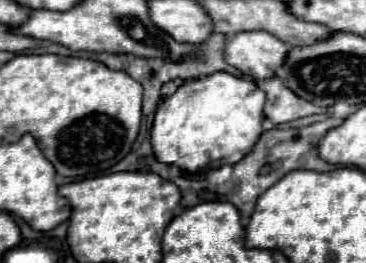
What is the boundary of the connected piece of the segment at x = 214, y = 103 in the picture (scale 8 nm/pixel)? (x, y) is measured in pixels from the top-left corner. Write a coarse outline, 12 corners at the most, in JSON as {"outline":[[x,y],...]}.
{"outline":[[224,71],[166,97],[156,159],[190,173],[238,163],[264,91]]}

